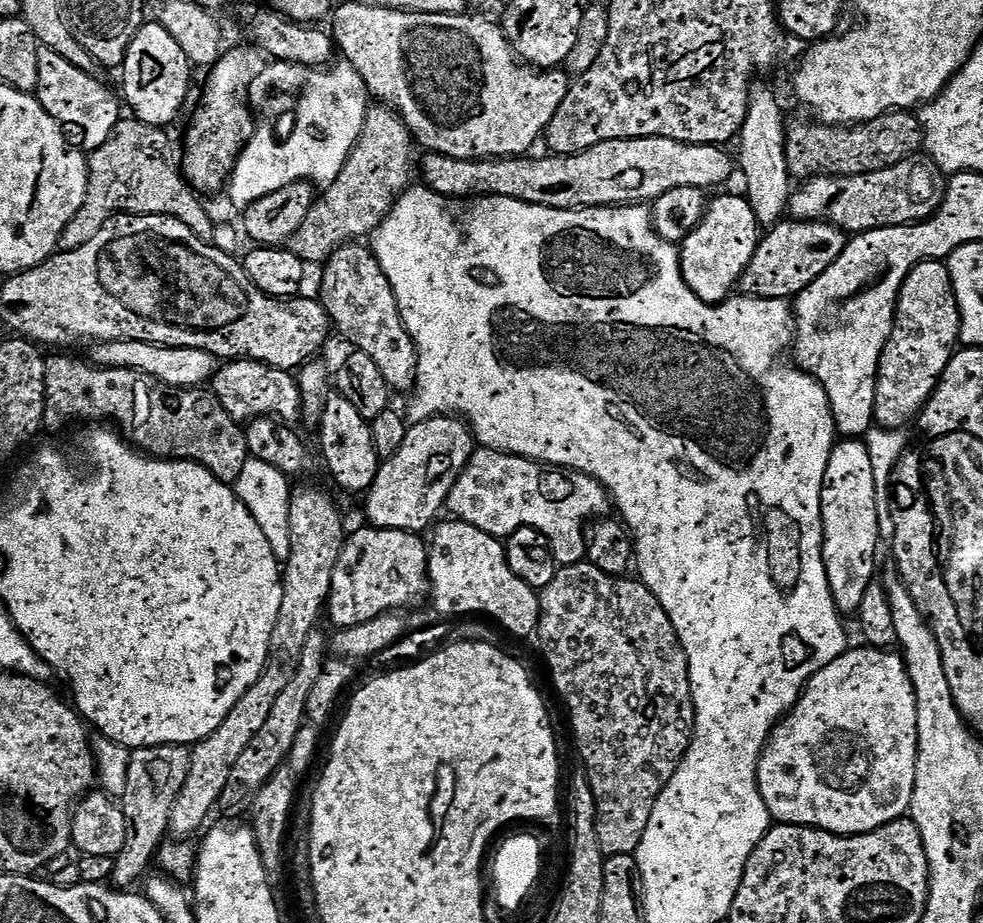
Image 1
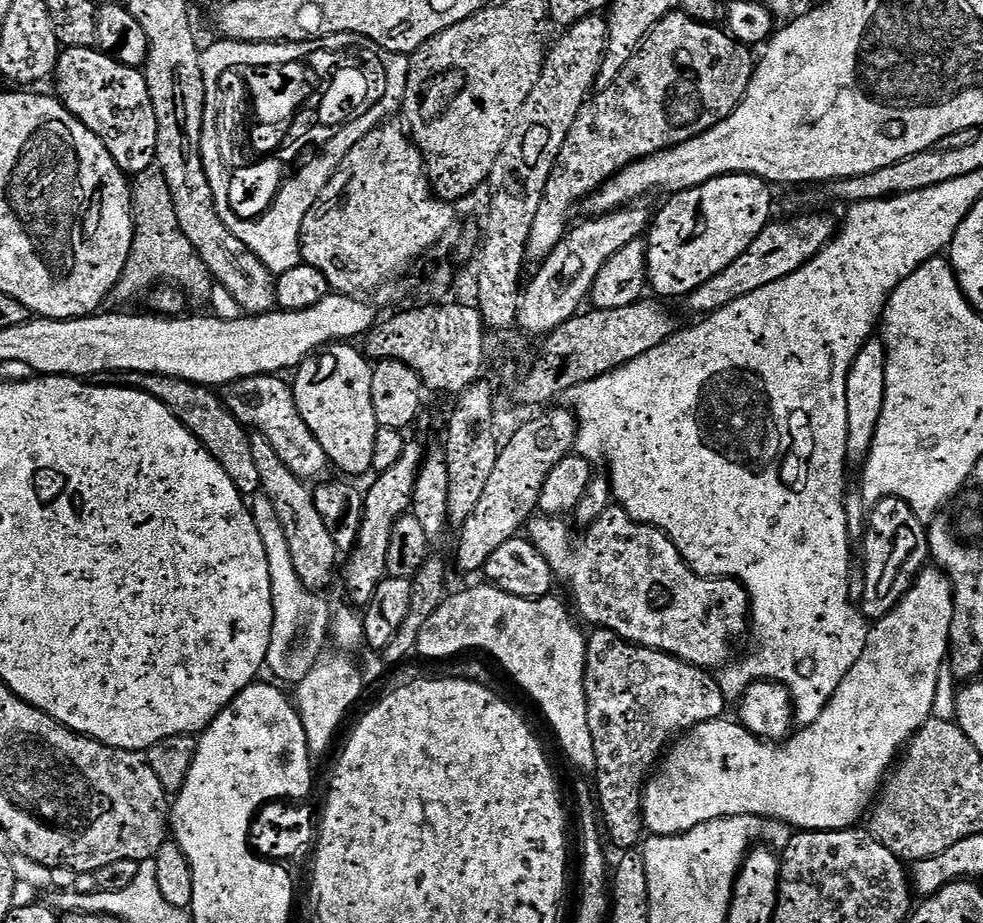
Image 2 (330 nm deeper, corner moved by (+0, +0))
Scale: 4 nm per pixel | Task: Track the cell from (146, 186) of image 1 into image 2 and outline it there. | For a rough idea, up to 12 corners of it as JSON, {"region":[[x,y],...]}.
{"region":[[159,166],[130,184],[136,237],[111,303],[161,282],[193,301],[214,277],[182,234]]}

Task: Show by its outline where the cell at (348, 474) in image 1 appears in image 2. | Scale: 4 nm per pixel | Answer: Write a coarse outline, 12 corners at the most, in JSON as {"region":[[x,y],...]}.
{"region":[[352,342],[294,372],[296,401],[329,461],[372,472],[373,365]]}

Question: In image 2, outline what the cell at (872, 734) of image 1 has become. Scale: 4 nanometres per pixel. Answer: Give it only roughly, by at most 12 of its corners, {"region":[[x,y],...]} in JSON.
{"region":[[925,567],[818,722],[683,733],[645,829],[859,825],[933,717],[956,593]]}

